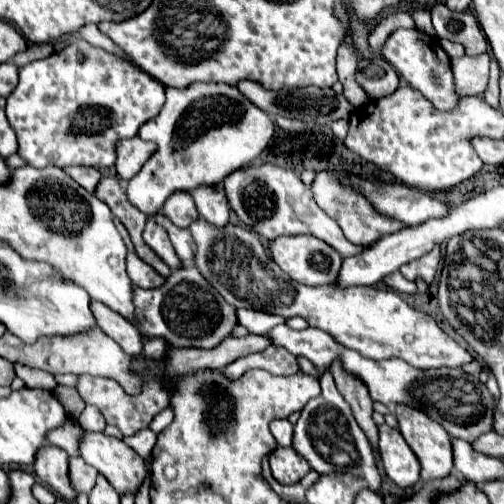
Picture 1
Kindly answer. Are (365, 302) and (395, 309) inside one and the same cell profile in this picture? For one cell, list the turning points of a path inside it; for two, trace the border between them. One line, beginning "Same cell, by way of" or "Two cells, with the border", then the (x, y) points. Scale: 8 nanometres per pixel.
Same cell, by way of (380, 304)

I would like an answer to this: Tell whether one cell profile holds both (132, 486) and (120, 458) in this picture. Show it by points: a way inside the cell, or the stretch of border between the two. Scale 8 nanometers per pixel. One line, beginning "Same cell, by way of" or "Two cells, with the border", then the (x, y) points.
Same cell, by way of (128, 472)

